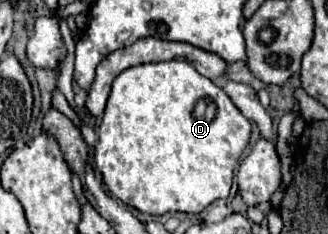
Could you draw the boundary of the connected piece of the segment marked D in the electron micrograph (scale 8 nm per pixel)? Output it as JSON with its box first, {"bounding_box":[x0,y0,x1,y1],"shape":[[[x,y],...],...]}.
{"bounding_box":[94,60,250,216],"shape":[[[182,60],[140,64],[116,76],[112,92],[98,126],[94,162],[108,192],[134,206],[142,214],[162,216],[166,212],[198,214],[218,198],[228,198],[234,168],[250,140],[250,122],[240,114],[222,88],[200,76],[192,64]]]}

